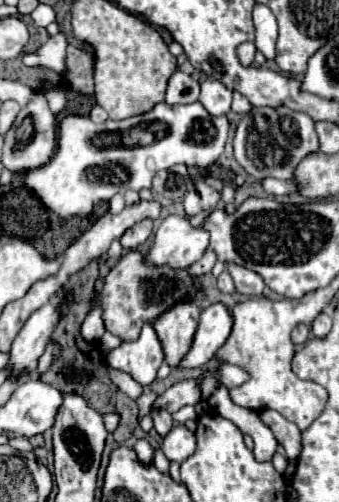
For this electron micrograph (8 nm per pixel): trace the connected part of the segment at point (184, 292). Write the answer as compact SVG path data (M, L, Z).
M130 250L104 276L104 286L100 292L102 320L106 330L120 336L122 340L136 340L144 322L154 324L172 306L194 298L200 290L196 280L188 274L188 268L148 266L144 256L144 252Z

